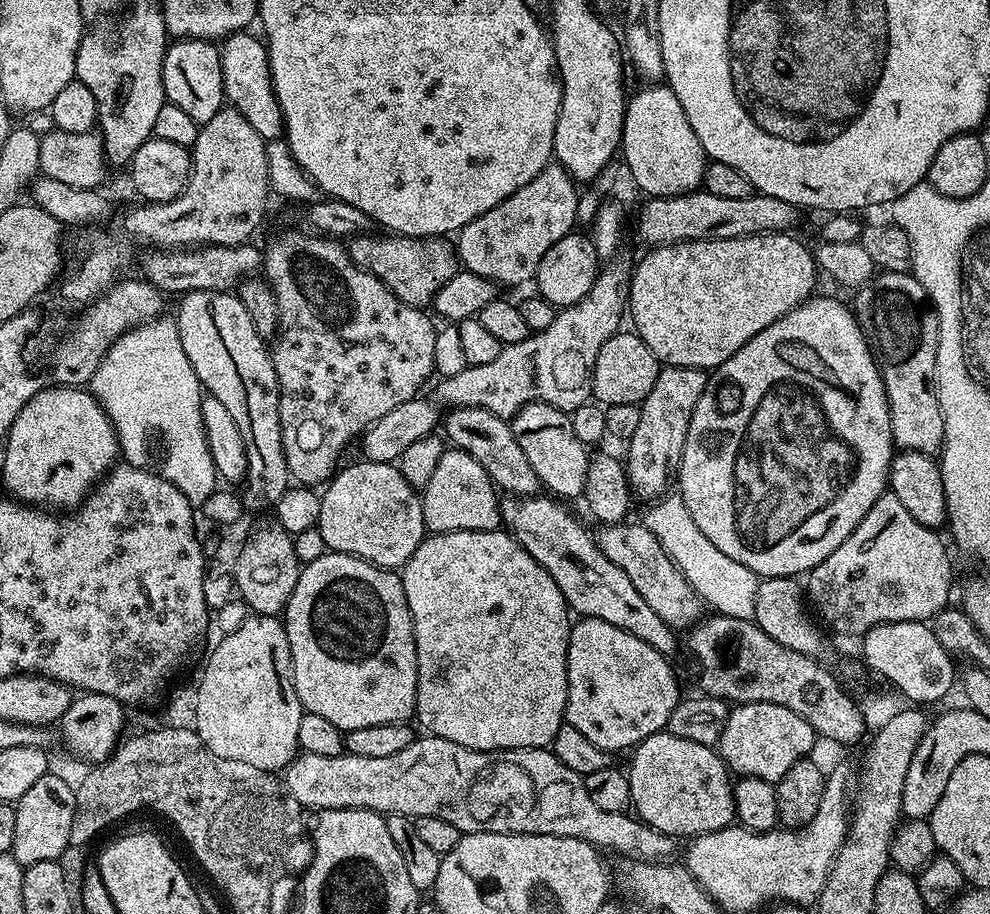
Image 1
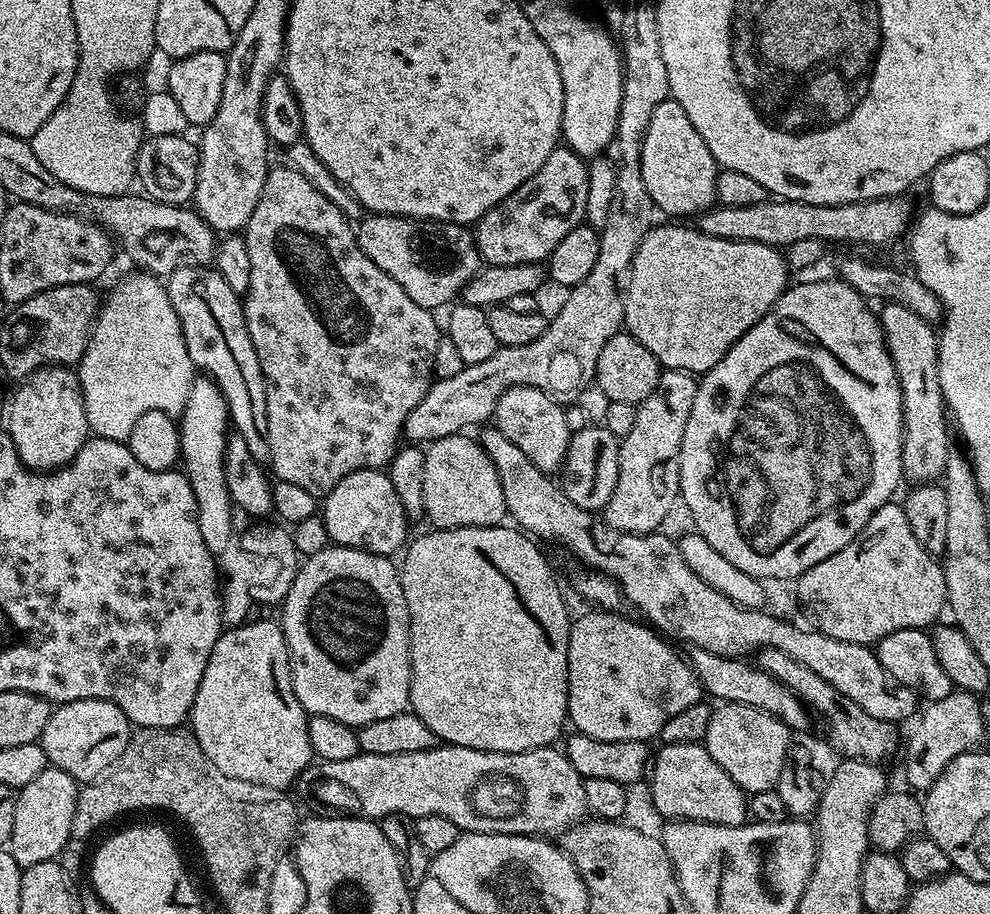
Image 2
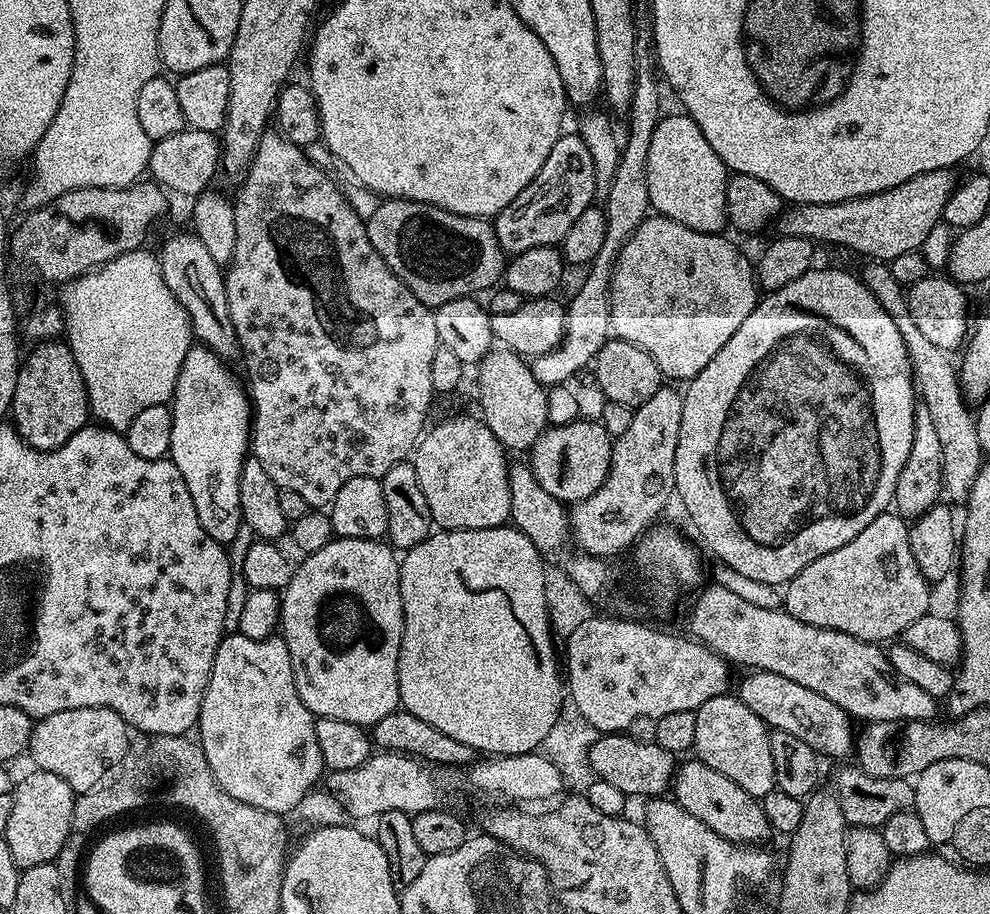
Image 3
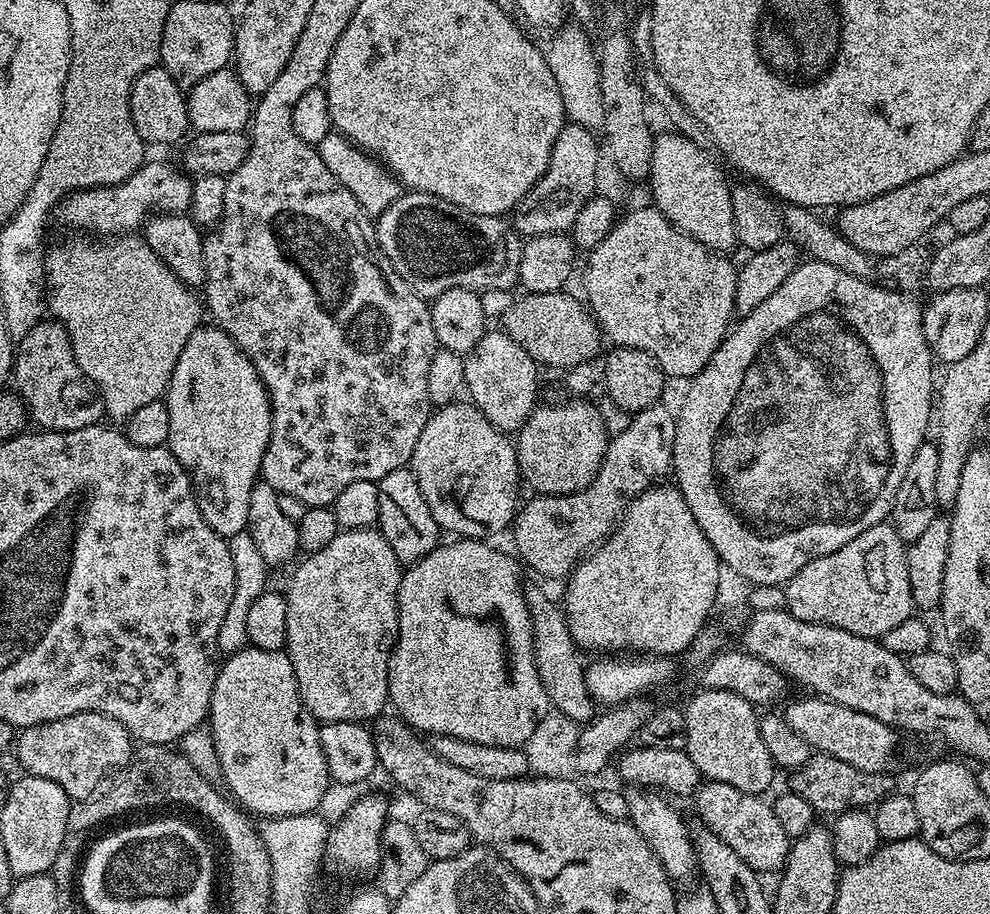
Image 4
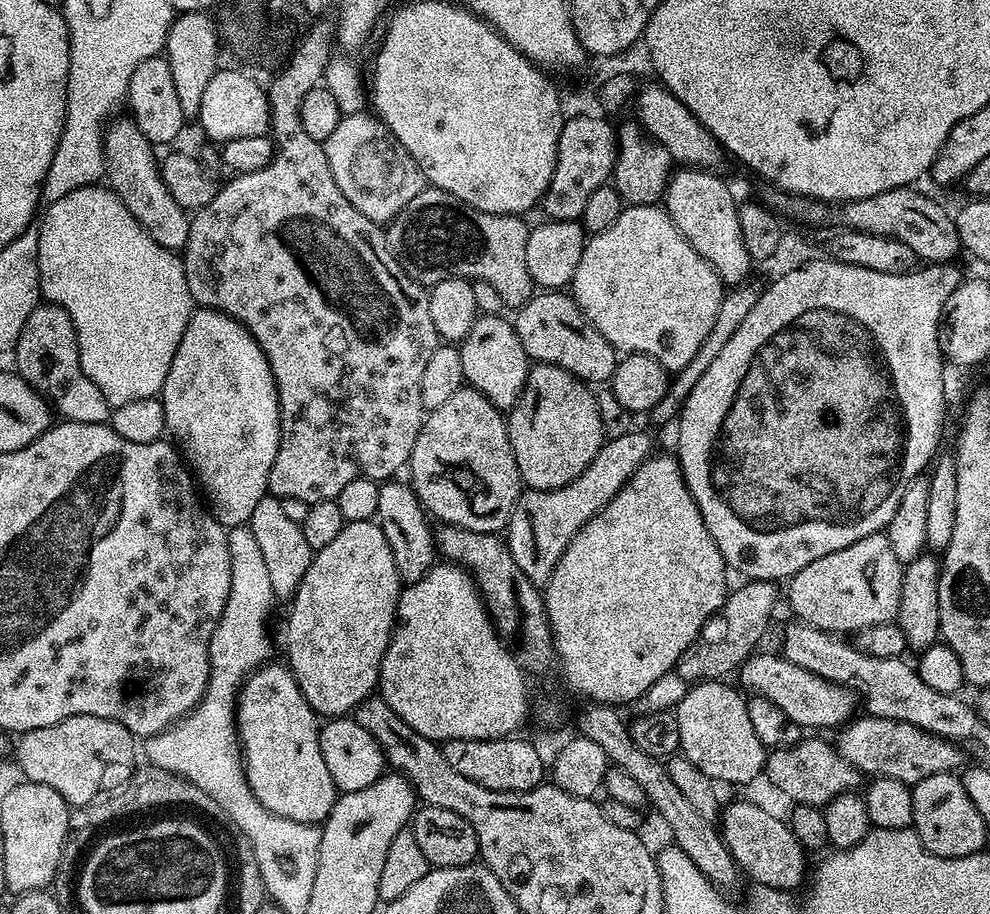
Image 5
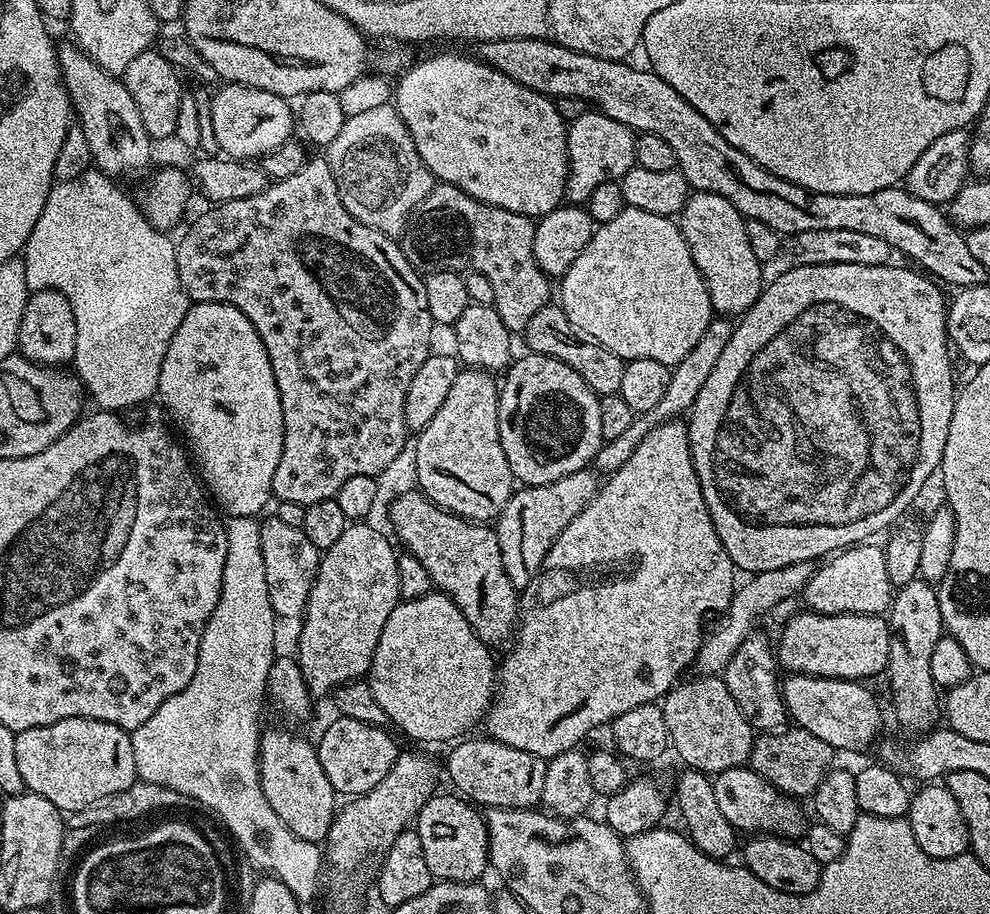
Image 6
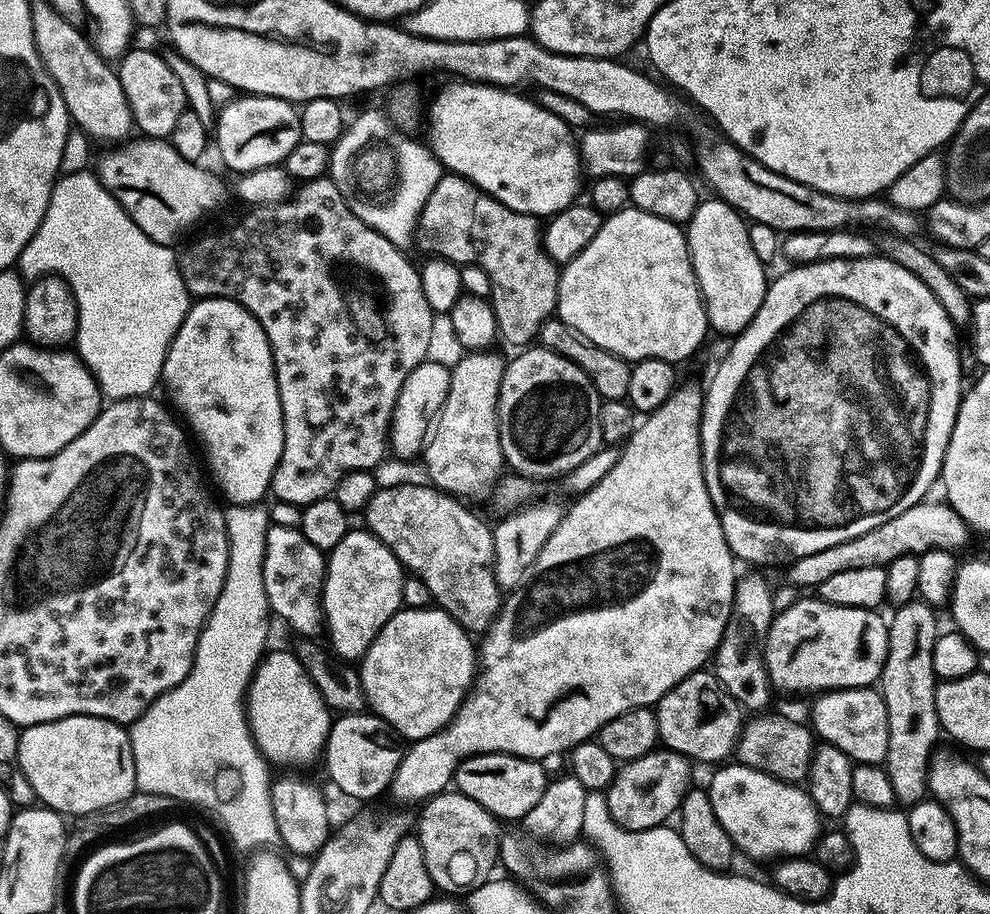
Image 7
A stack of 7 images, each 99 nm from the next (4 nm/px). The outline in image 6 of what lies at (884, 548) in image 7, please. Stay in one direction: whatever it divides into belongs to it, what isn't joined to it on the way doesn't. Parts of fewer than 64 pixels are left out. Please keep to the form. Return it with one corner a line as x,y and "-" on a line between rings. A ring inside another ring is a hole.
811,560
802,562
790,562
790,566
778,566
778,570
762,570
755,574
749,575
748,580
739,585
733,591
732,601
728,611
723,613
722,620
724,625
717,632
709,631
705,635
700,648
696,652
694,668
701,676
720,676
734,658
734,650
742,646
742,642
757,627
756,624
760,619
767,617
778,602
782,602
791,596
799,597
803,593
806,582
815,574
817,565

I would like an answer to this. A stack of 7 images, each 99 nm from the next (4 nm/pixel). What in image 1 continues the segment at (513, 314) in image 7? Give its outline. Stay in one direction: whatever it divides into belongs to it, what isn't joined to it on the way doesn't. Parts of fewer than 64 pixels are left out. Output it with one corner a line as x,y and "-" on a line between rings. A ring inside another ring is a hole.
361,234
351,237
346,247
350,258
362,270
374,274
402,302
417,306
431,305
432,299
454,278
458,271
455,243
442,236
398,236
384,237

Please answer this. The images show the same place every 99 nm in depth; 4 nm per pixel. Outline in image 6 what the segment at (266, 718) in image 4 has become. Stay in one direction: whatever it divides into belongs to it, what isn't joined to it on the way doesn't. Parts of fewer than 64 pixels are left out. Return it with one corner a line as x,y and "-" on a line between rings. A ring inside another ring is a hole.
272,728
260,738
260,785
266,794
266,802
274,806
274,814
286,822
286,826
298,838
306,842
320,844
327,841
328,831
338,811
337,792
330,786
330,778
326,778
326,770
322,770
322,762
318,762
316,744
304,736
295,736
284,728

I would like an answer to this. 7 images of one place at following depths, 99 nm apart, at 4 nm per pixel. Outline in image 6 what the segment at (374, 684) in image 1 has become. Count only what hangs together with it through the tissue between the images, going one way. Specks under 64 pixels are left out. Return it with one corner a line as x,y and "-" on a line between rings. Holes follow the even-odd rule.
349,523
342,538
323,549
320,557
320,569
299,625
298,659
313,697
335,693
345,684
367,677
378,638
382,638
382,626
386,626
390,610
401,601
397,549
392,549
391,539
388,541
370,525

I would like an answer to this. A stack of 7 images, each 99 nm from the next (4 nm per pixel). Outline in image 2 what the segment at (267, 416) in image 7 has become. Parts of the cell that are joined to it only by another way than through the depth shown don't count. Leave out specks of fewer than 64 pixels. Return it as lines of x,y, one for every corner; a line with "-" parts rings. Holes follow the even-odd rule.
193,379
190,394
186,398
186,406
178,417
178,423
179,459
182,461
182,471
190,482
190,490
194,490
198,530
202,530
202,542
206,542
206,550
218,554
234,538
232,532
234,505
228,493
224,473
224,450
230,432
228,404
213,380

